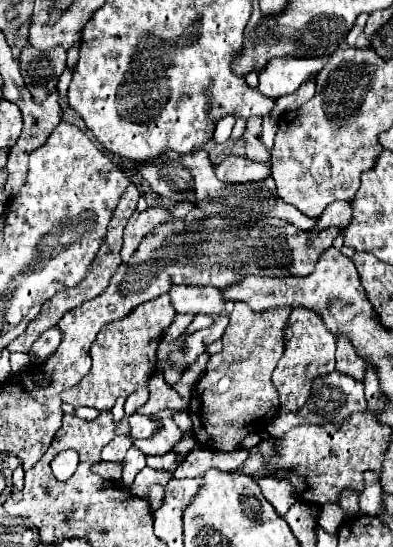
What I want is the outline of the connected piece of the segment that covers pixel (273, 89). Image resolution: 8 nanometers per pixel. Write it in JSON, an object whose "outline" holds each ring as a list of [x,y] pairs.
{"outline":[[[280,57],[280,61],[270,59],[266,69],[260,73],[258,91],[266,97],[280,97],[294,93],[308,77],[316,75],[326,63],[326,57],[314,59],[296,59],[296,57]]]}

